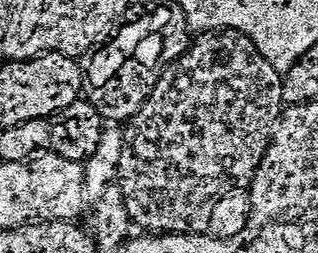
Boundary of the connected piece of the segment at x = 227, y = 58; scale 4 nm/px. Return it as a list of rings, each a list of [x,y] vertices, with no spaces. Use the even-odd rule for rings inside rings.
[[[225,29],[201,32],[191,42],[190,48],[175,63],[171,63],[162,72],[162,76],[159,77],[158,84],[154,86],[150,96],[142,102],[133,119],[125,124],[122,156],[120,157],[116,183],[123,191],[124,203],[127,205],[130,222],[133,226],[146,233],[161,233],[164,235],[207,234],[212,225],[212,209],[216,209],[219,201],[234,191],[246,191],[250,184],[254,182],[256,169],[260,169],[260,161],[264,161],[264,153],[270,147],[270,141],[274,138],[274,128],[278,126],[278,121],[281,119],[284,110],[282,102],[283,78],[283,72],[277,71],[244,33]]]

